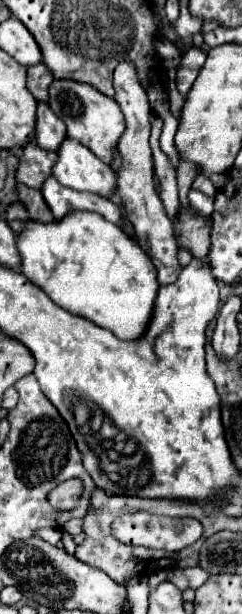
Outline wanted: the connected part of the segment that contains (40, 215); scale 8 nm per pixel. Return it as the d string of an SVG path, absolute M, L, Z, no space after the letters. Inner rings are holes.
M17 184L17 192L19 192L19 200L27 208L31 220L43 222L43 224L55 222L51 210L49 210L49 206L47 206L47 202L45 202L45 198L43 198L43 194L39 190L33 190L33 188L27 188L23 184Z

